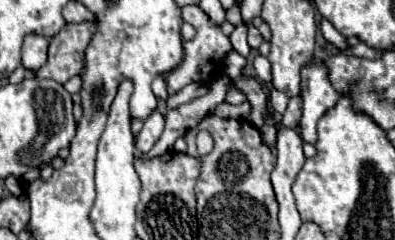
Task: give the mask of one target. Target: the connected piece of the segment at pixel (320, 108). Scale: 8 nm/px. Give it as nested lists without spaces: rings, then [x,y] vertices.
[[[311,62],[301,70],[301,98],[303,98],[303,116],[301,116],[301,138],[303,142],[315,144],[317,140],[317,122],[323,112],[331,110],[339,94],[327,80],[327,68],[323,64]]]

